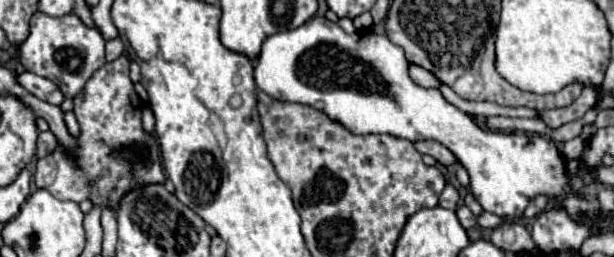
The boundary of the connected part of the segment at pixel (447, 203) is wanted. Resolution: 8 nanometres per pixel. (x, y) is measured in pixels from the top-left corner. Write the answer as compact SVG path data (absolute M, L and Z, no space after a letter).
M446 184L444 192L440 194L440 202L438 202L438 206L448 208L448 210L456 210L456 204L458 204L458 190L456 190L454 186Z

